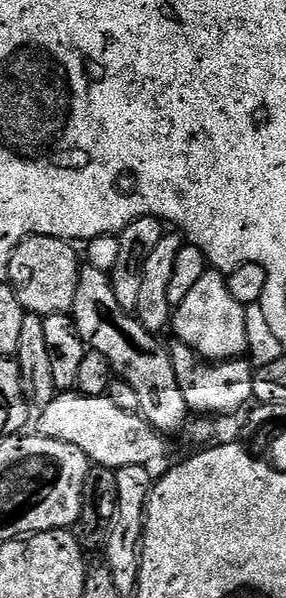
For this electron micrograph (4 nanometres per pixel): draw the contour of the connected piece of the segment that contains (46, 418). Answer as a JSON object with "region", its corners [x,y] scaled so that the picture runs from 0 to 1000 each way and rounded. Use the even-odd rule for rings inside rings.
{"region":[[[273,652],[210,654],[182,669],[147,677],[136,696],[133,727],[157,732],[185,732],[199,739],[241,739],[241,746],[269,746],[304,761],[322,778],[353,783],[399,783],[406,786],[437,779],[479,779],[483,776],[538,778],[538,769],[556,769],[584,756],[584,742],[573,724],[552,722],[517,702],[500,701],[483,689],[423,686],[409,672],[395,672],[367,662],[290,662]]]}

